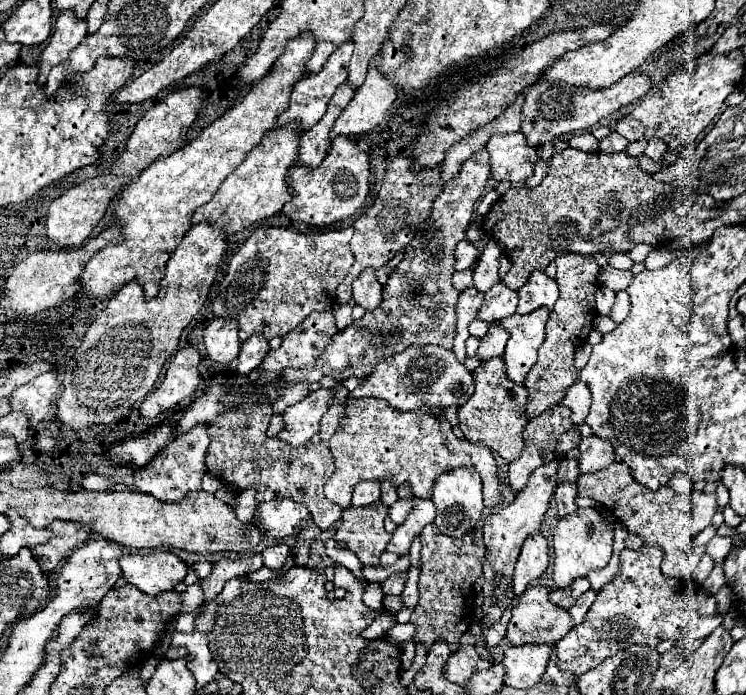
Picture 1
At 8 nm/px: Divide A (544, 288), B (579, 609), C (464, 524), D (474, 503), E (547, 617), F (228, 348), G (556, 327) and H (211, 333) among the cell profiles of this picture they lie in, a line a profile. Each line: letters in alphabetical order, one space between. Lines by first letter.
A
B
C D
E
F H
G

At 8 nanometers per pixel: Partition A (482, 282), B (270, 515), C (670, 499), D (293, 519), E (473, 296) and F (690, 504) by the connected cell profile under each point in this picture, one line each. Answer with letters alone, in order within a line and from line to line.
A
B D
C F
E

